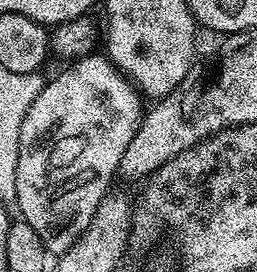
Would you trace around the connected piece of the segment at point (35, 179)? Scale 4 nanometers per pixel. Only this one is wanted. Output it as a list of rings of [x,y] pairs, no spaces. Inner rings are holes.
[[[92,52],[64,66],[67,67],[55,79],[51,78],[46,83],[25,114],[17,152],[19,214],[22,221],[27,222],[37,236],[41,236],[51,256],[64,254],[73,248],[85,228],[89,228],[101,200],[112,189],[111,182],[119,174],[120,158],[136,134],[145,113],[145,102],[139,91],[102,53]]]

